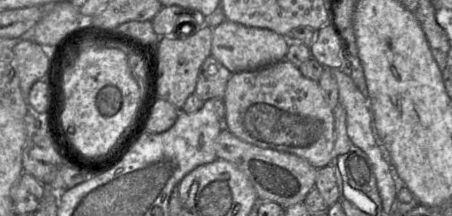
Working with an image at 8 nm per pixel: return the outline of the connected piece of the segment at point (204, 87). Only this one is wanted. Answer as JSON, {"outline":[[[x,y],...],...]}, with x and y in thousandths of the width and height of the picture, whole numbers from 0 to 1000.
{"outline":[[[465,255],[454,273],[440,324],[429,431],[449,468],[493,458],[511,347],[507,319]]]}

